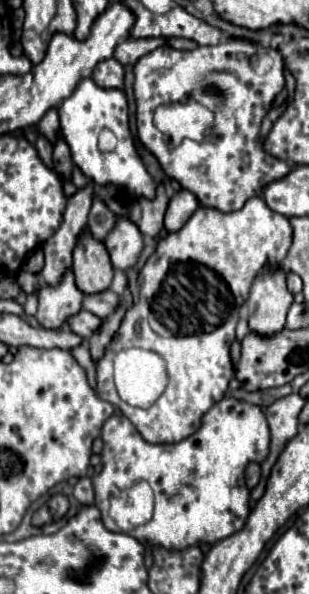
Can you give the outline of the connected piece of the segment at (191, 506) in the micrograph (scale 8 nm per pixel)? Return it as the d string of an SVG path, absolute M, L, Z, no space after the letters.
M222 398L204 416L202 426L176 444L142 442L132 422L118 410L102 426L102 472L96 474L96 506L108 528L108 498L118 494L116 484L146 480L156 498L154 518L138 526L132 536L164 550L184 550L200 544L214 544L242 528L250 514L250 490L244 480L248 462L262 462L268 456L270 430L264 412L236 398Z

